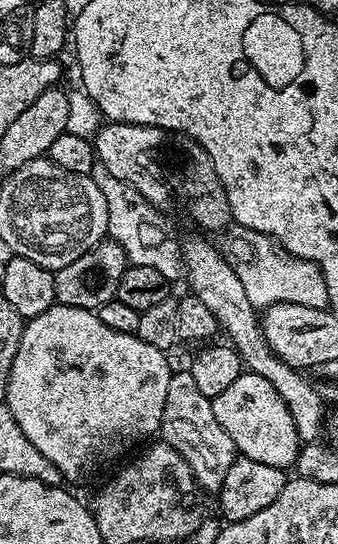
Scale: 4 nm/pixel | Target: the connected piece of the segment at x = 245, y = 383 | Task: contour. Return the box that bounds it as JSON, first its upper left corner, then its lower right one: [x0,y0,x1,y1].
[211,371,294,469]

